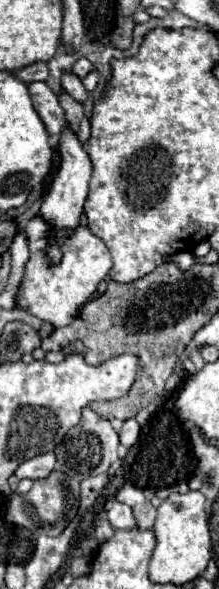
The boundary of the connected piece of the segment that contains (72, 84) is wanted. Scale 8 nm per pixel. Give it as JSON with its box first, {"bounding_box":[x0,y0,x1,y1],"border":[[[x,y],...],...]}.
{"bounding_box":[61,72,87,102],"border":[[[63,72],[63,76],[61,76],[61,84],[63,84],[63,88],[65,88],[75,100],[85,102],[85,98],[87,98],[87,90],[85,90],[85,86],[83,86],[83,82],[81,82],[79,76],[75,76],[73,72]]]}

